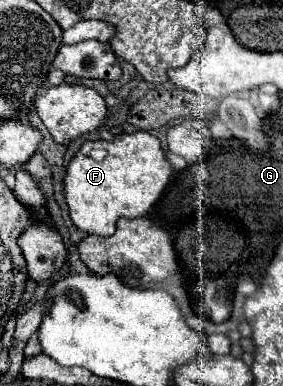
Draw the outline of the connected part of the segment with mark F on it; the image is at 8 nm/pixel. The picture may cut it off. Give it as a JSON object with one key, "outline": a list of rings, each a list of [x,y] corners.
{"outline":[[[149,132],[119,134],[113,140],[86,141],[71,158],[63,176],[63,194],[69,206],[69,218],[75,228],[111,236],[119,218],[139,218],[148,215],[161,198],[171,176],[171,166],[165,160],[161,142]]]}

